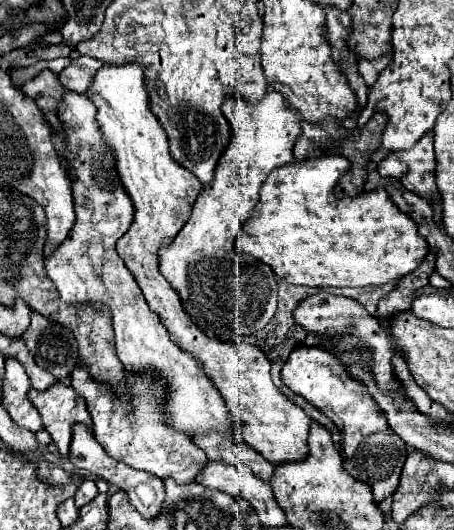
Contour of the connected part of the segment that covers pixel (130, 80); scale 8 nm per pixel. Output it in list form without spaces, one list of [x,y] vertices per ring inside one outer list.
[[[135,62],[123,66],[105,64],[95,74],[89,92],[85,92],[85,96],[97,106],[97,122],[107,144],[115,150],[117,172],[135,204],[135,220],[119,238],[117,252],[135,276],[151,310],[161,316],[161,322],[167,326],[171,338],[203,362],[207,376],[225,400],[235,434],[239,434],[271,464],[291,460],[301,462],[307,458],[309,416],[273,384],[269,376],[269,358],[263,350],[249,342],[229,344],[219,342],[219,338],[207,338],[207,334],[203,334],[191,318],[187,318],[179,294],[159,272],[157,250],[163,243],[169,244],[188,220],[193,202],[201,190],[201,182],[195,174],[187,172],[171,158],[167,134],[163,132],[157,116],[151,114],[147,102],[143,72],[145,70]]]

